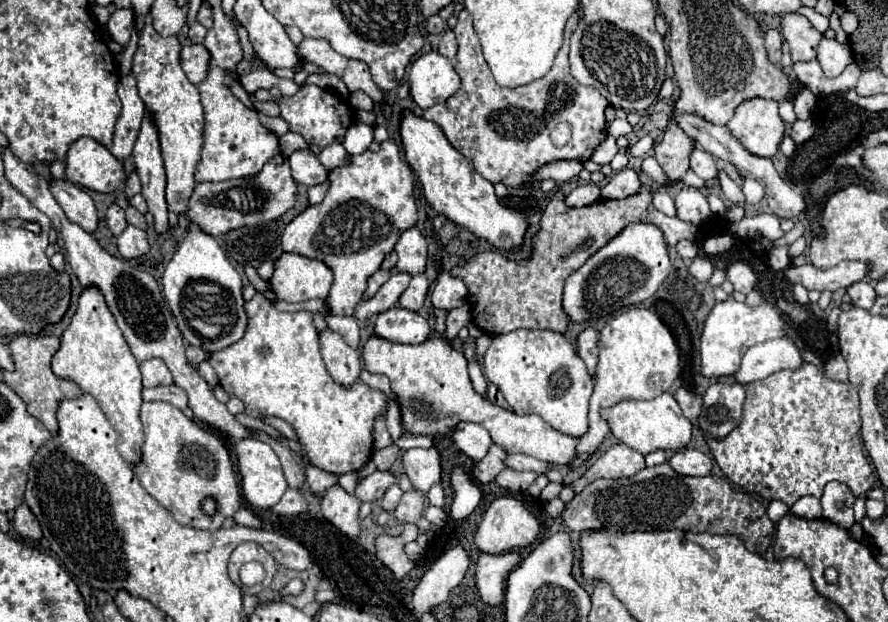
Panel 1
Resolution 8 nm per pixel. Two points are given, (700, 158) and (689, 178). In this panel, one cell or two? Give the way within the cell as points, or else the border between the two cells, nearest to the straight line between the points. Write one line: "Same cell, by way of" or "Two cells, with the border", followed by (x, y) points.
Two cells, with the border (689, 169), (692, 169), (692, 171), (694, 171), (694, 173), (696, 173), (696, 175), (698, 175), (698, 177), (701, 177), (702, 179), (714, 179)

